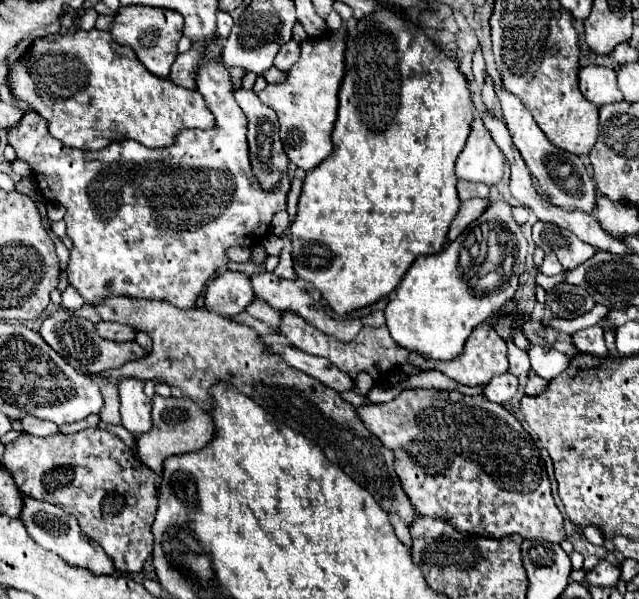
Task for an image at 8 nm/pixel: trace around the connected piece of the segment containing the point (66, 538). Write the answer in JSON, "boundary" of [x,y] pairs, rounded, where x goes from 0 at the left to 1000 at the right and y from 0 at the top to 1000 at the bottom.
{"boundary":[[[36,828],[36,848],[33,848],[30,865],[33,865],[36,878],[42,881],[42,891],[45,891],[58,908],[64,908],[70,918],[86,922],[86,925],[95,928],[102,938],[108,938],[108,942],[114,942],[114,945],[139,948],[139,952],[149,955],[149,958],[177,958],[177,955],[180,955],[180,948],[177,948],[174,935],[164,928],[161,915],[158,915],[152,905],[139,902],[139,898],[127,888],[121,868],[117,868],[111,858],[105,858],[99,848],[83,845],[83,841],[77,841],[77,838],[64,838],[64,835]]]}

